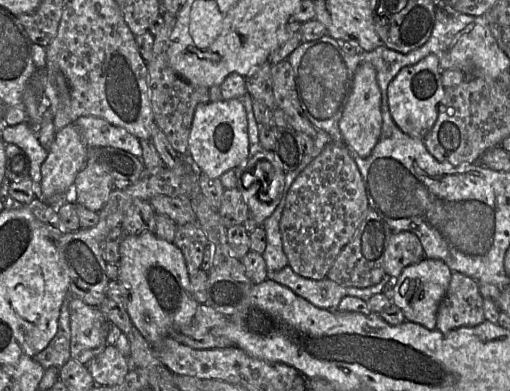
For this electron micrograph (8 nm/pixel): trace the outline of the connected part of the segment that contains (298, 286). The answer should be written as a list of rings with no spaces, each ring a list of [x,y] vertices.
[[[287,265],[280,271],[267,272],[267,278],[288,287],[314,306],[335,312],[345,296],[355,296],[368,301],[371,296],[383,293],[391,277],[385,276],[380,283],[367,288],[346,287],[329,278],[313,280],[302,277]]]

